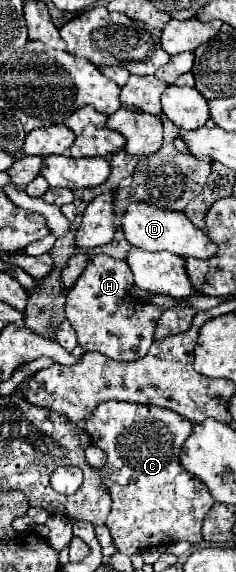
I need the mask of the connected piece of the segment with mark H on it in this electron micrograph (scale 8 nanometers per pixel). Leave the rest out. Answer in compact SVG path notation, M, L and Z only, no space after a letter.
M107 254L91 256L65 302L65 316L75 328L77 342L85 352L99 352L119 362L133 362L149 352L157 320L165 308L133 298L131 286L133 274L125 260L115 260Z

